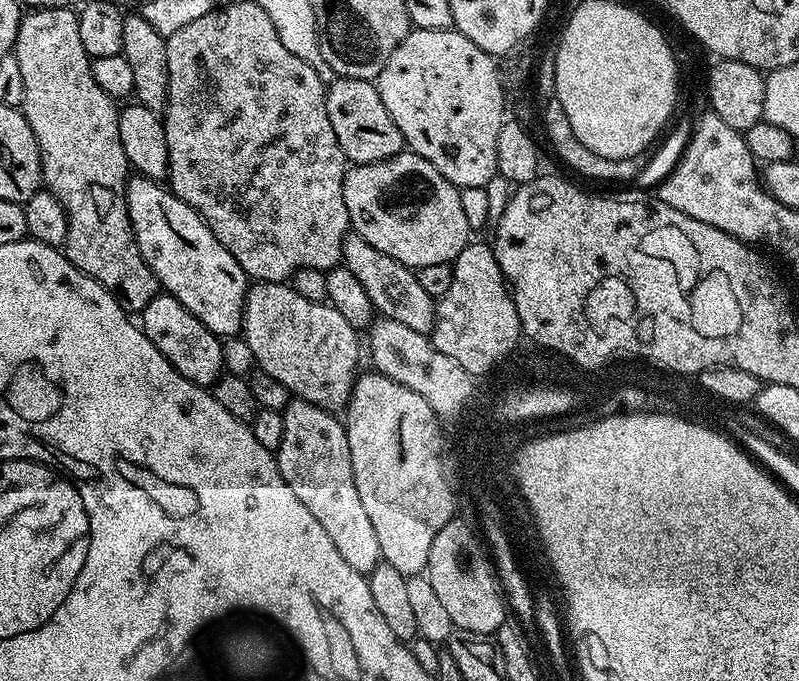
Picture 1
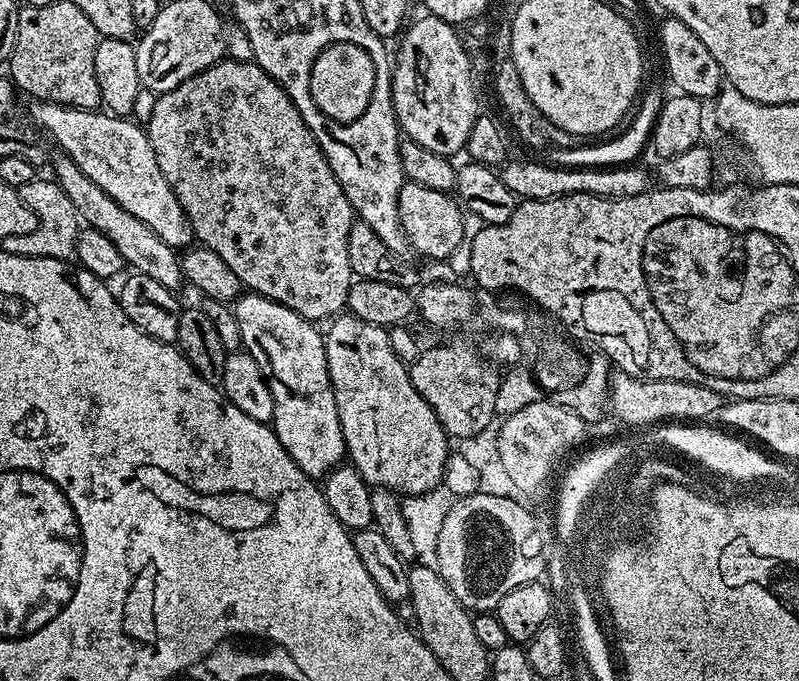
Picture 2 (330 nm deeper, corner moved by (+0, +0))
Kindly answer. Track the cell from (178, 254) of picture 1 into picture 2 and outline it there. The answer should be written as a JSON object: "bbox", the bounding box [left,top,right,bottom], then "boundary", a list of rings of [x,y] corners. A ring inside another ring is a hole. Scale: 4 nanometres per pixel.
{"bbox":[31,102,193,250],"boundary":[[[36,102],[31,106],[35,127],[45,128],[56,139],[59,151],[69,156],[94,186],[102,186],[126,214],[142,218],[162,242],[174,249],[184,250],[193,243],[190,218],[186,218],[174,190],[170,190],[170,182],[162,178],[158,158],[154,158],[148,133],[141,125],[131,118],[114,116],[104,110],[63,108],[61,104],[47,102]]]}

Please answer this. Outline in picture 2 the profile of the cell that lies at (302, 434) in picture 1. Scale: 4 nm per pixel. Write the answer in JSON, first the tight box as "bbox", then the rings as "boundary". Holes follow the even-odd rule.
{"bbox":[231,291,346,478],"boundary":[[[245,291],[237,296],[231,310],[238,318],[242,330],[242,348],[251,354],[254,362],[258,362],[258,370],[266,378],[270,386],[270,394],[274,398],[274,418],[271,427],[282,446],[294,458],[294,462],[307,476],[323,478],[345,459],[346,449],[342,422],[338,418],[338,406],[334,398],[334,390],[330,382],[330,374],[326,366],[326,350],[324,338],[313,321],[294,314],[286,306],[274,302],[270,298],[260,296],[256,292]]]}

